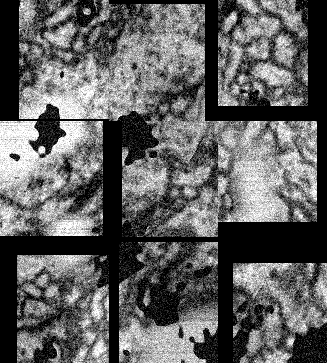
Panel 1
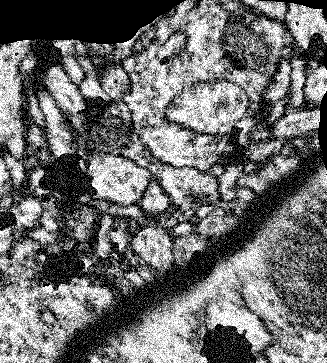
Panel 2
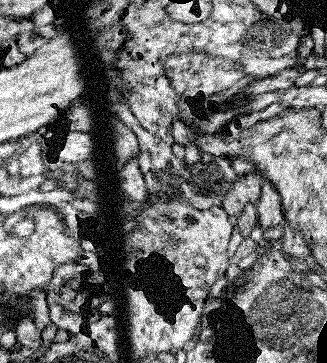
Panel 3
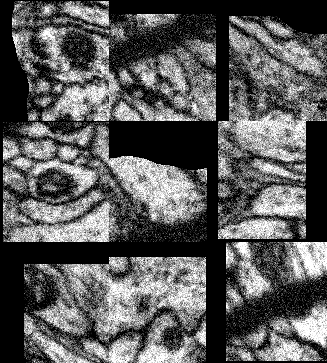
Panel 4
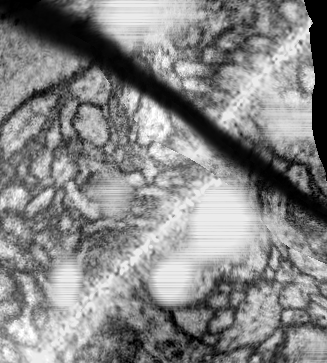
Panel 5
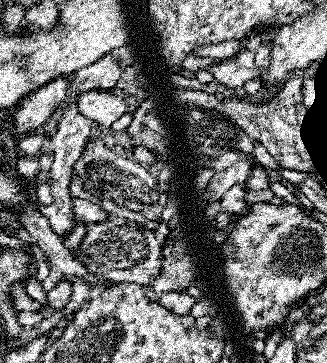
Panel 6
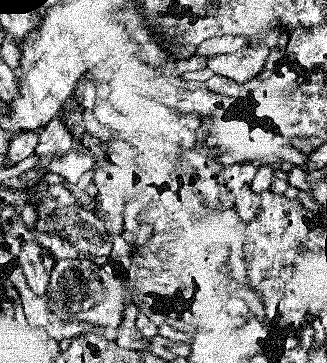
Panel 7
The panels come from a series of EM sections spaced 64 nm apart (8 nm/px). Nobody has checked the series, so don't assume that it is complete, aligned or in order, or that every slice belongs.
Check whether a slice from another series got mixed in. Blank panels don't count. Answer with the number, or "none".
4

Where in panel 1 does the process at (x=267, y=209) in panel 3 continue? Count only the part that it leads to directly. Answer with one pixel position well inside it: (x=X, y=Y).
(x=286, y=46)

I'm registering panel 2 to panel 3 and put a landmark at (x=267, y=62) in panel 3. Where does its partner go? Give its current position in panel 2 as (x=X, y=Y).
(x=255, y=76)

